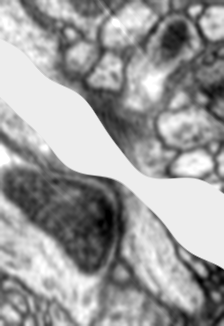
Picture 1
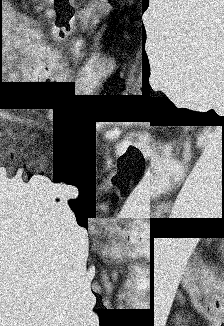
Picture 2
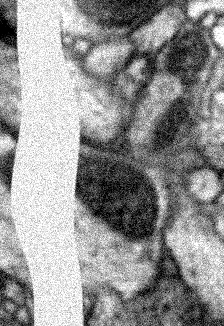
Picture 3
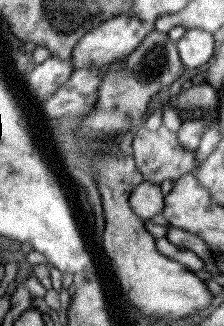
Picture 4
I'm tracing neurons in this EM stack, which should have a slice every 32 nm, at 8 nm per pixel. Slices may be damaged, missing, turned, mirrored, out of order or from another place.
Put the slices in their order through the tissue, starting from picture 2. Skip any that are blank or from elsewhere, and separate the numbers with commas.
2, 3, 4, 1

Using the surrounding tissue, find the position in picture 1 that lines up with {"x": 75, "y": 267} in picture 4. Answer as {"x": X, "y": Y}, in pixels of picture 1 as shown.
{"x": 48, "y": 298}

